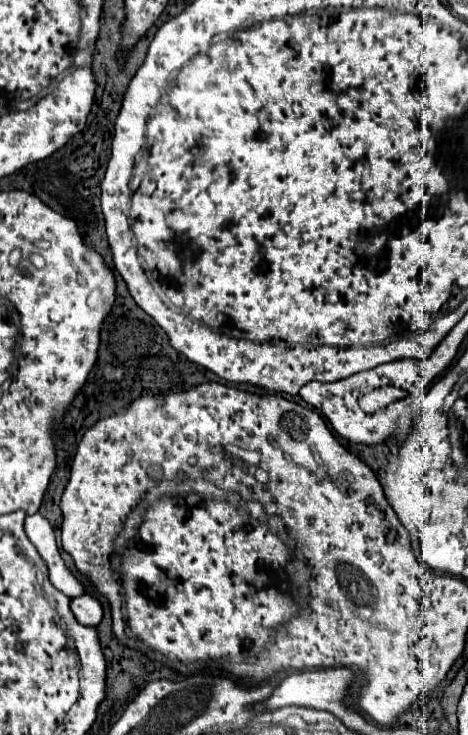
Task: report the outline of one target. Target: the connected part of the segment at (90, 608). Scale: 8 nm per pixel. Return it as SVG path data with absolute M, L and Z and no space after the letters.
M81 595L81 597L71 599L71 611L81 625L89 625L89 627L99 625L103 617L101 603L91 595Z

